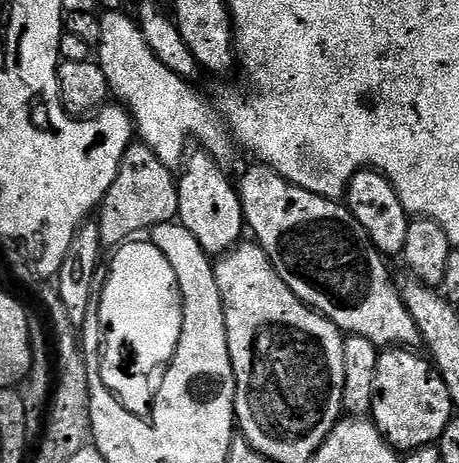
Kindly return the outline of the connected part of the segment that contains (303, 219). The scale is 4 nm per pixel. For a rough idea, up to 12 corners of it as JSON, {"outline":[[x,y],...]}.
{"outline":[[252,163],[244,224],[286,287],[373,347],[421,344],[347,204]]}

